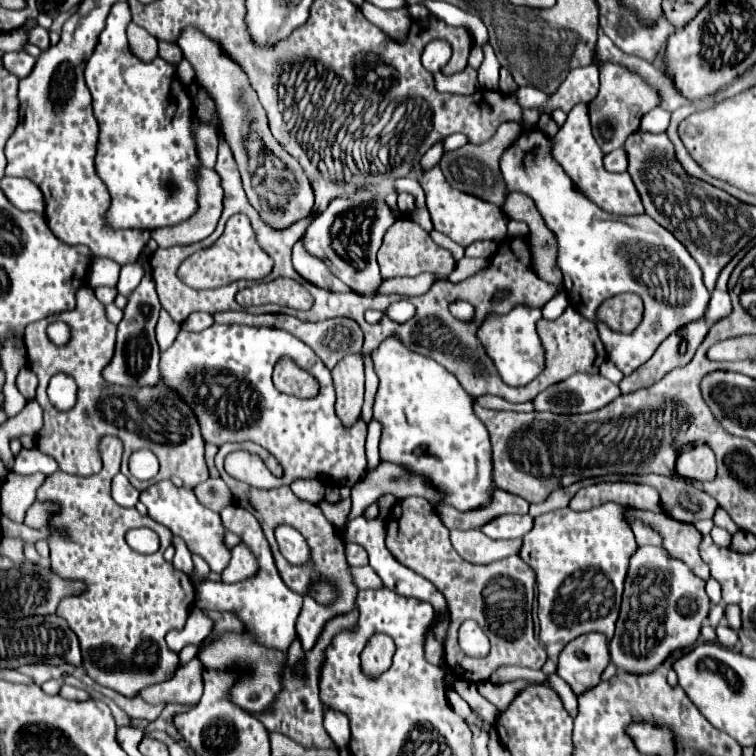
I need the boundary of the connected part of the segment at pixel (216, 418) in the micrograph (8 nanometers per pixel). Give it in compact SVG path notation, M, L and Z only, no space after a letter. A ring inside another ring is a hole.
M214 323L200 333L180 331L172 347L160 355L160 377L164 387L178 393L180 399L190 405L206 443L220 447L224 443L252 441L276 457L284 470L280 479L274 477L256 455L236 451L226 457L226 473L250 487L272 489L289 486L296 478L319 479L320 476L336 485L350 487L366 473L366 423L358 419L354 427L342 429L334 413L330 371L308 345L282 329ZM284 357L318 381L320 391L316 397L300 399L280 393L274 387L272 371Z

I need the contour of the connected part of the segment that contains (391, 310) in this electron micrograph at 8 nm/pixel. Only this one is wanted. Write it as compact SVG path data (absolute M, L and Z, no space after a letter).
M401 300L391 304L385 314L397 323L404 323L415 315L416 309L407 300Z

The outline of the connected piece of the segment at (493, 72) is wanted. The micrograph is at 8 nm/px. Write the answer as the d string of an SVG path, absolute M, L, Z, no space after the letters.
M486 43L482 45L484 51L484 61L478 69L478 83L482 89L498 89L498 59L492 51L492 47Z

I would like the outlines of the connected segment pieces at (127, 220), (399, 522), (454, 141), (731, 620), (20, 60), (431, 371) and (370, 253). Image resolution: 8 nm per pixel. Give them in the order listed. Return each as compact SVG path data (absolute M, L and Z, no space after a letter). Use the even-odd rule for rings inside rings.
M126 1L112 5L106 27L98 37L98 45L86 63L86 85L92 93L94 117L98 121L98 145L96 145L96 173L104 181L110 193L110 207L104 213L104 223L112 229L156 229L184 221L196 211L196 185L192 181L192 169L200 165L190 131L192 101L184 83L178 79L176 69L164 59L142 63L136 59L126 41L126 27L130 23L130 9Z
M408 497L392 507L386 523L386 547L398 563L432 581L436 589L446 597L450 607L450 625L444 637L444 659L446 665L460 679L480 683L488 681L490 675L504 665L520 665L530 669L540 669L544 665L546 649L534 635L532 621L536 577L518 555L488 565L474 565L464 561L452 549L448 529L444 527L440 515L422 497ZM466 619L478 621L478 625L490 637L490 655L482 659L472 659L462 653L456 641L456 633Z
M456 133L456 135L450 135L450 137L446 137L446 139L442 141L442 147L444 147L444 153L446 153L446 151L458 149L458 147L462 147L462 145L466 145L466 143L468 143L468 139L466 139L464 135Z
M726 605L726 611L724 611L724 617L726 617L726 623L732 627L732 629L740 629L740 609L736 605Z
M16 51L16 53L4 53L4 67L10 73L16 73L18 79L26 77L32 69L34 69L36 59L24 51Z
M396 337L386 339L372 353L372 363L380 379L374 401L374 419L382 425L380 459L396 463L410 475L420 475L430 481L430 485L434 485L442 493L442 499L436 505L452 505L458 511L486 505L490 491L494 489L488 431L484 423L474 415L472 401L468 393L464 393L456 377L452 377L452 373L448 373L434 359L406 349Z
M368 189L354 193L352 197L334 199L324 213L320 213L302 237L304 249L320 259L340 281L350 285L362 295L372 295L382 277L376 263L376 251L380 249L386 229L394 223L384 199L374 197Z

